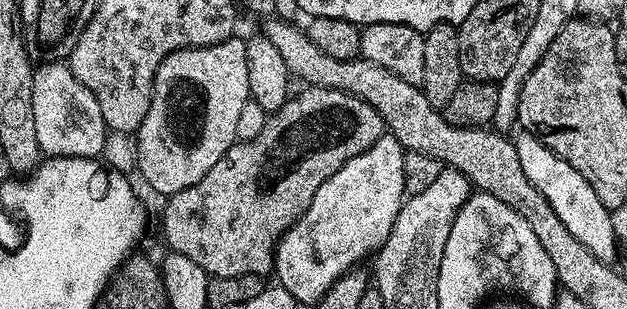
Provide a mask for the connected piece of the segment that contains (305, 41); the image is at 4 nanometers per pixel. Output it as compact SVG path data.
M278 16L264 22L267 23L261 26L261 33L277 48L277 52L281 52L281 60L285 60L288 71L294 77L296 74L307 86L340 90L355 98L365 100L365 104L372 106L381 116L384 127L403 145L404 151L415 150L419 154L428 154L438 158L440 163L446 164L450 169L460 170L471 181L472 187L478 188L484 194L491 194L497 200L509 204L509 208L513 208L519 213L529 224L529 228L533 228L533 236L537 236L537 240L541 240L541 248L545 248L545 252L560 250L561 273L558 275L557 282L566 293L583 292L583 290L587 290L587 286L593 286L593 280L597 274L597 264L595 264L597 256L593 256L593 252L589 252L589 248L585 248L585 244L581 244L581 240L577 240L573 236L573 232L569 232L569 228L565 228L565 224L561 224L557 212L553 212L553 208L549 206L549 200L545 200L545 196L541 196L541 192L537 192L537 188L533 188L533 184L529 184L525 171L521 168L521 160L517 160L517 148L514 141L503 135L506 133L496 132L491 128L450 126L444 120L442 113L435 110L433 104L429 104L422 89L401 80L401 76L397 76L397 72L389 72L389 68L381 68L381 64L373 64L373 60L362 56L349 60L337 60L333 56L321 52L321 48L317 48L317 44L313 44L313 40L309 40L306 29L299 27L298 30L297 27L291 26L295 24Z

